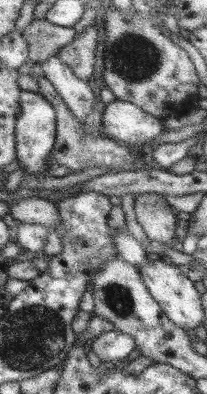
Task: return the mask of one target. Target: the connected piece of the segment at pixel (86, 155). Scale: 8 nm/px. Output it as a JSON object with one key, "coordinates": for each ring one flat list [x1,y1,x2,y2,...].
{"coordinates":[[32,74,35,79,37,79,37,87,38,87,38,94,41,94,41,97,45,98,45,101,49,101,49,105,53,106,53,109,56,109,56,143,55,148,52,151,51,161,53,166,61,166,71,169,74,173,79,173,83,171,84,169,90,168,129,168,131,165,142,165,144,160,144,155,140,155,138,157,134,156,132,154,132,151,129,151,129,149,125,146,121,146,121,144,118,144,111,138,101,138,101,136,92,136,89,134,86,134,84,132,84,127,81,125,80,121,77,121,75,117,73,117,73,113,67,109,67,105,63,102,63,99,59,97,57,94,57,91,53,88,53,85,49,80,47,80,45,77,36,76]]}

